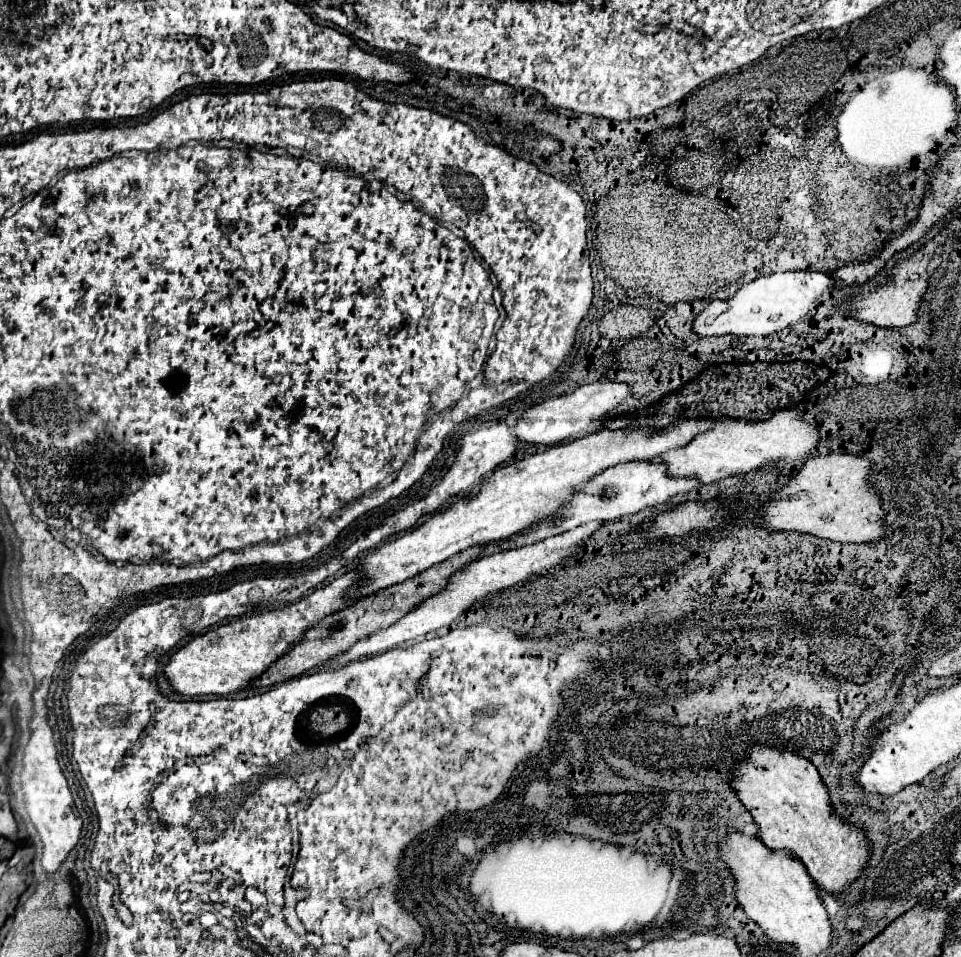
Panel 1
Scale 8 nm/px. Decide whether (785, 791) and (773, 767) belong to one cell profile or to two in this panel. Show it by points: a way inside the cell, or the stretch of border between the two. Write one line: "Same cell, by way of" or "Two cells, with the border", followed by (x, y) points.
Same cell, by way of (776, 779)

